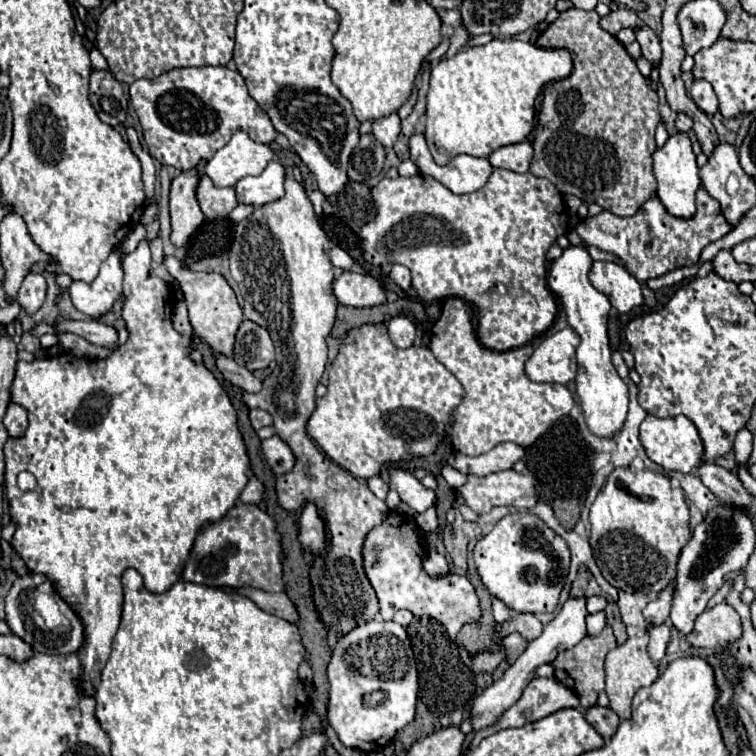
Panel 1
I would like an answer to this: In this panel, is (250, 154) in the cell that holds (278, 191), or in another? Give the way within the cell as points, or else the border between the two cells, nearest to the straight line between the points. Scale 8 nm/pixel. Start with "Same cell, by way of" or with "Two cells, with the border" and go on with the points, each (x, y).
Two cells, with the border (233, 187), (244, 177), (260, 175), (266, 168), (266, 165), (276, 157)

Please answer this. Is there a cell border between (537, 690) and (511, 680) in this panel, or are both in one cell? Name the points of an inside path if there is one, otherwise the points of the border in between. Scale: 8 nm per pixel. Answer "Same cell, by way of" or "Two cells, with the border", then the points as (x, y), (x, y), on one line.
Two cells, with the border (476, 732), (495, 725), (500, 720), (500, 717), (514, 703), (518, 702), (524, 689), (534, 678)

